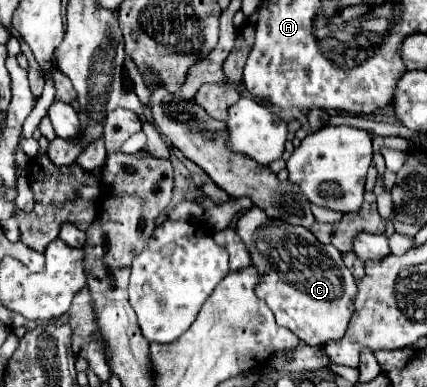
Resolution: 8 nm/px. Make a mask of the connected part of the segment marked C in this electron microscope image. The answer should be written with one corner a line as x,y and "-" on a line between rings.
260,208
244,212
236,232
246,242
252,264
258,266
262,282
256,294
274,312
276,324
288,328
308,346
340,340
354,314
356,298
356,280
344,266
342,254
334,246
318,242
308,228
268,218

